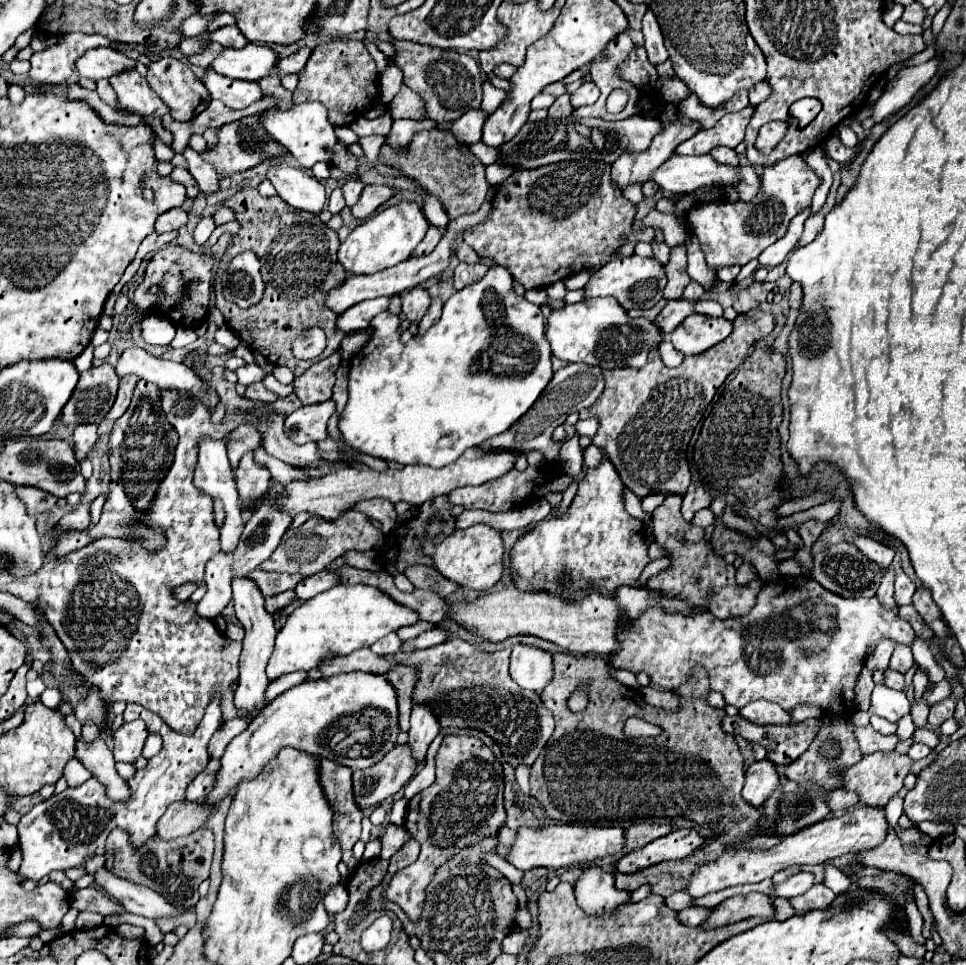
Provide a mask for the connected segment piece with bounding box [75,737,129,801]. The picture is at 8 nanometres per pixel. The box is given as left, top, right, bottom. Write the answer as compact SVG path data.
M83 737L77 739L75 759L79 759L91 771L91 775L107 787L107 795L111 799L125 801L129 797L129 787L117 775L111 749L105 745L101 737L95 737L91 743L87 743Z

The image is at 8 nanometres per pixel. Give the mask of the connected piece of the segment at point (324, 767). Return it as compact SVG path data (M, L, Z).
M321 759L319 777L321 777L323 793L333 809L333 833L341 843L343 863L347 865L349 875L353 875L353 869L357 869L359 863L355 861L351 849L359 841L363 813L361 809L357 809L353 799L351 769L329 759Z

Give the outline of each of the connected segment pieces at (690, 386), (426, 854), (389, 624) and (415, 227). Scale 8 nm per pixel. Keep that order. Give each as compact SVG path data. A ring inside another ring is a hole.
M753 309L735 319L733 333L725 341L705 353L685 357L677 369L665 367L659 359L659 351L653 349L653 353L649 353L649 361L641 369L603 371L605 391L593 407L581 411L581 417L595 415L599 419L593 445L607 453L627 489L637 497L647 497L649 493L669 495L687 491L691 469L685 455L697 423L729 373L743 363L753 341L769 335L773 327L773 313Z
M449 735L443 739L437 755L435 755L435 773L437 779L435 783L413 797L409 801L409 813L405 817L405 829L411 833L415 841L421 843L421 855L419 859L401 869L399 873L393 875L389 887L387 887L387 897L407 913L411 921L419 921L423 913L423 903L425 903L425 889L429 881L433 881L433 873L451 857L459 851L459 847L467 847L471 843L477 843L485 837L491 837L499 831L499 827L505 823L505 809L503 809L503 765L495 759L491 749L477 737L467 737L467 735Z
M335 585L309 601L303 601L291 611L287 623L277 633L275 651L267 665L269 681L291 671L311 671L329 659L329 653L343 657L361 647L371 647L375 641L403 625L413 625L417 613L397 605L391 597L369 585Z
M399 203L397 207L389 207L379 215L367 219L363 225L355 227L347 239L339 245L337 259L345 267L347 273L355 275L373 275L387 267L393 267L411 257L411 251L427 233L427 219L415 203Z

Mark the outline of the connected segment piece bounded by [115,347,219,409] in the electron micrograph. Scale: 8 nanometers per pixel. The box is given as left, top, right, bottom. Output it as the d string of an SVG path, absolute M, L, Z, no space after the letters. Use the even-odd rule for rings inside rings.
M133 347L127 349L121 357L119 363L115 367L117 375L137 375L145 381L155 383L161 389L183 389L183 391L193 391L201 401L205 401L205 405L209 405L211 409L215 409L219 397L217 393L207 387L195 373L191 367L187 367L185 363L173 363L167 359L157 359L153 355L149 355L145 349Z

